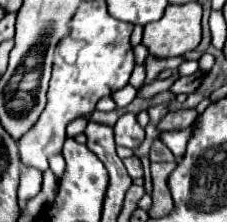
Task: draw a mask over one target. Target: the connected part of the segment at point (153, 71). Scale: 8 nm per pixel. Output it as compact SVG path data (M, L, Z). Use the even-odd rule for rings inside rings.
M149 54L145 60L145 68L147 68L145 84L155 82L163 70L177 70L181 62L183 62L183 57L155 58L153 54Z

